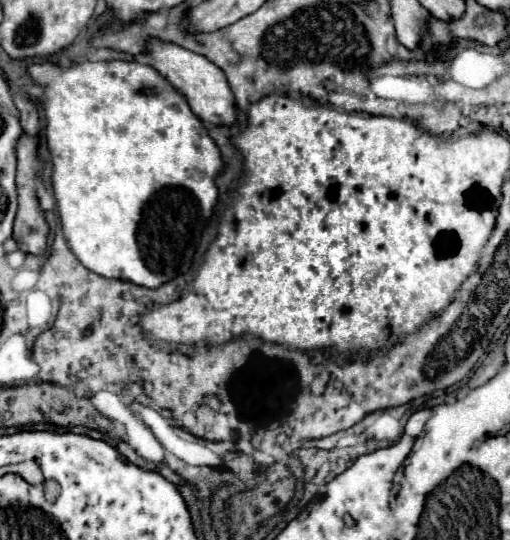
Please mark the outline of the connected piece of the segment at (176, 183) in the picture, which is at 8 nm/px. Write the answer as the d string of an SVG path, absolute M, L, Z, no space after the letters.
M111 60L111 62L81 62L73 64L69 68L59 68L49 62L45 64L33 64L29 66L29 74L33 80L39 82L45 90L45 116L47 116L47 146L53 158L53 190L61 214L61 224L65 228L65 240L73 254L79 258L79 262L103 276L103 278L115 278L115 280L129 280L131 284L145 286L145 288L159 288L179 274L185 274L191 270L193 264L193 252L199 246L203 228L213 218L213 208L219 200L219 188L217 188L217 176L223 172L225 162L221 158L221 152L213 138L207 134L207 128L203 122L191 112L185 96L171 86L171 82L161 76L155 68L139 64L139 62L123 62L123 60Z

